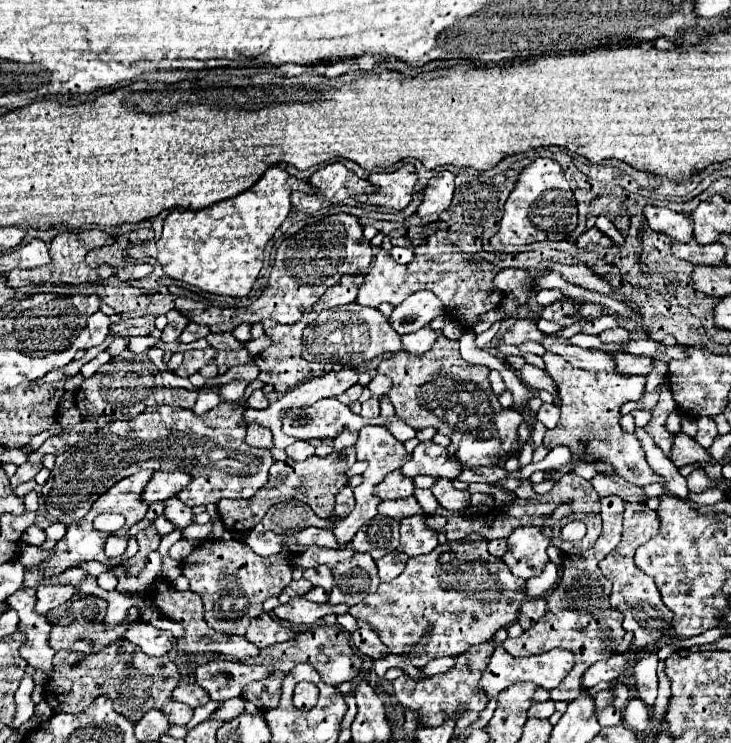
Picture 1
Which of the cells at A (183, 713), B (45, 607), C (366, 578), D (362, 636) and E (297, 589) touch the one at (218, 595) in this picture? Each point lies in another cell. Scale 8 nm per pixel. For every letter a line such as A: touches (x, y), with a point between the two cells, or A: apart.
A: apart
B: apart
C: touches (290, 561)
D: apart
E: touches (284, 588)

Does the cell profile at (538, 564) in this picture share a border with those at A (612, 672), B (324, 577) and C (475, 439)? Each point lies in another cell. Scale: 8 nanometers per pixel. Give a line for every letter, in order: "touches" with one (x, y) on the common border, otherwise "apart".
A: apart
B: apart
C: apart

